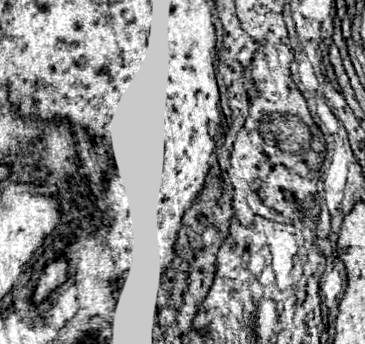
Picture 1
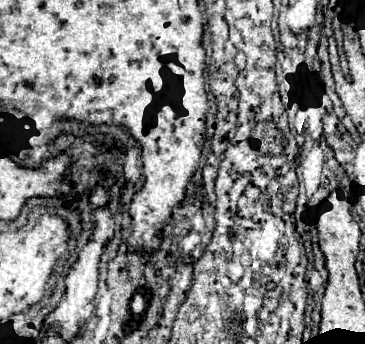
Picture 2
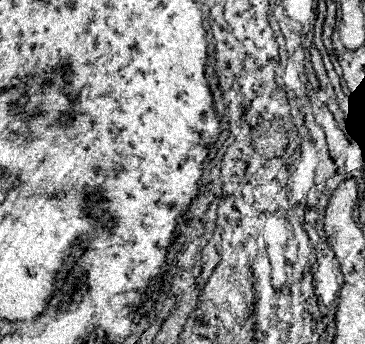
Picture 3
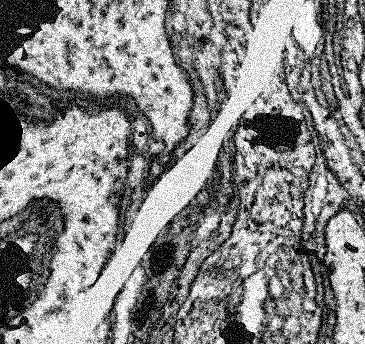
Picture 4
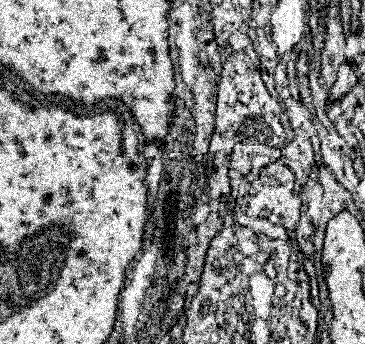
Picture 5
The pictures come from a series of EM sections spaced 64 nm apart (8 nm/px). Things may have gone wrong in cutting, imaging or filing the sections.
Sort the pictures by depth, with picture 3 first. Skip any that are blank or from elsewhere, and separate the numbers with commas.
3, 1, 2, 4, 5

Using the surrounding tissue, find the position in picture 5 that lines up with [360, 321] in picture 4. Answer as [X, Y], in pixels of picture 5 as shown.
[355, 317]

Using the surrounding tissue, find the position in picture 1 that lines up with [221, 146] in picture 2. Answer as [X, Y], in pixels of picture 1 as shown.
[229, 138]

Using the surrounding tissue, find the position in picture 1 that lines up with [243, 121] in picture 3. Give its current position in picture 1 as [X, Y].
[252, 110]

